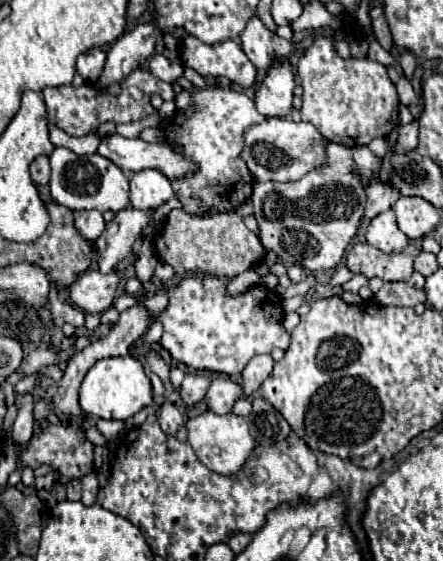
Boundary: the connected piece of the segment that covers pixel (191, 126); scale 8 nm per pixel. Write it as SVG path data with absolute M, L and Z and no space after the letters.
M223 87L195 91L193 103L195 111L175 111L171 119L163 121L167 143L199 165L197 175L187 175L181 181L173 181L173 191L183 201L183 209L191 215L233 211L251 195L253 179L239 155L243 149L243 131L255 123L261 123L261 113L245 93Z

